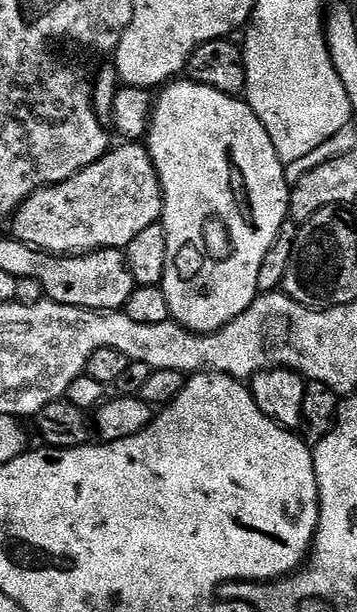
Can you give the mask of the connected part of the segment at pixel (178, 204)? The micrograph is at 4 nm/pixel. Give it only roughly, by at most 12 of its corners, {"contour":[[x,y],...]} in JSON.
{"contour":[[176,79],[146,148],[172,320],[255,303],[290,186],[247,100]]}

